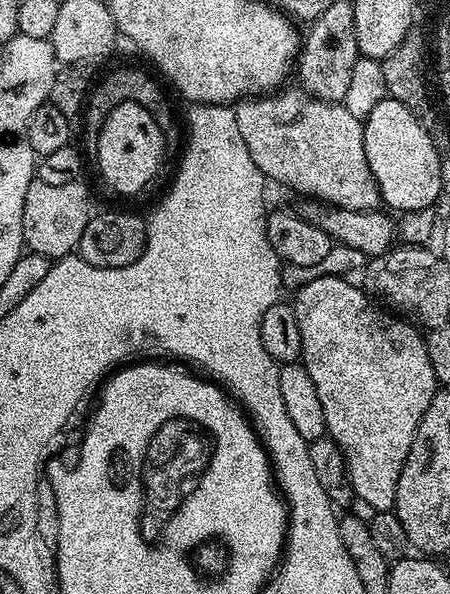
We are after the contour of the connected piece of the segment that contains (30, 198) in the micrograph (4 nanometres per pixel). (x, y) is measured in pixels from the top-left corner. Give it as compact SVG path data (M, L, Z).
M35 178L24 194L24 218L22 219L22 243L29 251L61 258L71 255L84 234L92 215L90 192L82 180L68 182L64 186L52 186L49 182Z

